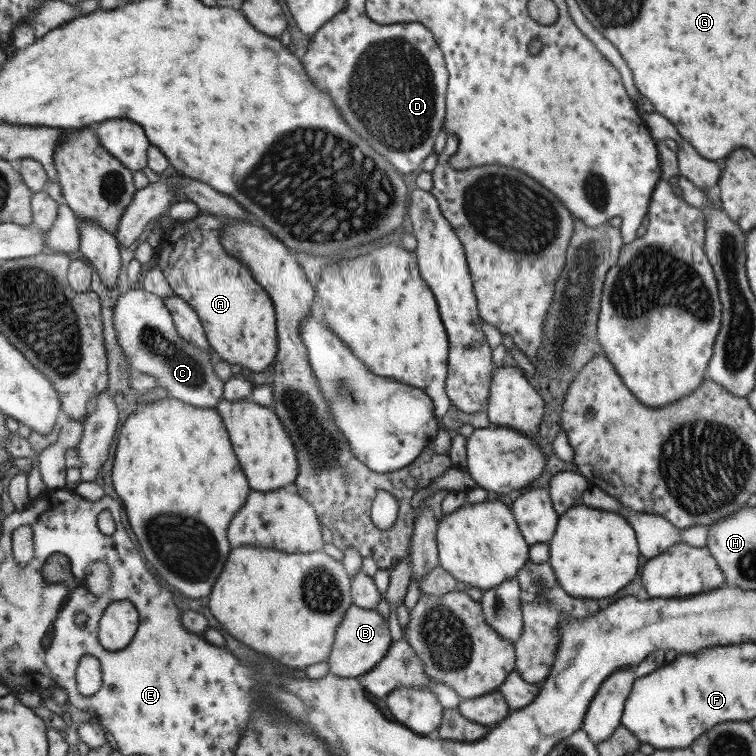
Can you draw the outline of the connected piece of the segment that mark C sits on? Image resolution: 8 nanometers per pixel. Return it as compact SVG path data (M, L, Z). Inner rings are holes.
M142 287L131 288L130 291L121 294L114 307L114 326L117 332L117 342L123 350L123 354L127 356L129 366L136 372L156 376L158 386L165 388L169 392L169 397L199 408L216 408L225 398L226 382L223 382L215 374L215 366L209 357L210 353L182 337L175 324L174 316L162 296L145 291Z

